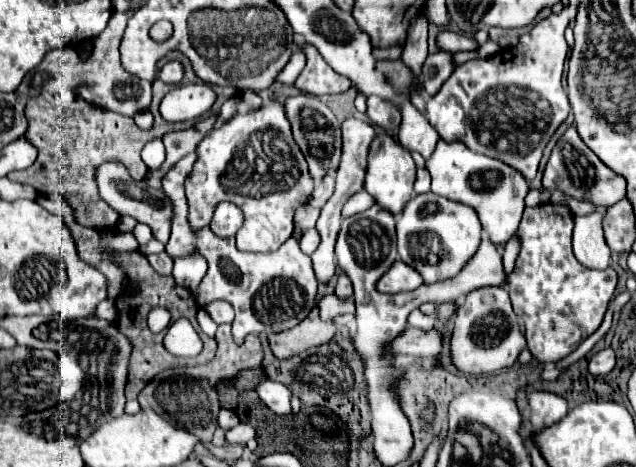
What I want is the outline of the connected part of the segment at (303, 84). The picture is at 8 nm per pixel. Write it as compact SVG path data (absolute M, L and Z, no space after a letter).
M295 42L295 46L307 58L303 72L299 74L299 78L295 82L295 86L301 92L313 94L313 96L325 96L325 94L341 94L353 86L349 82L349 78L343 78L335 70L331 70L329 64L321 58L321 54L311 44L305 44L305 42L297 44Z

